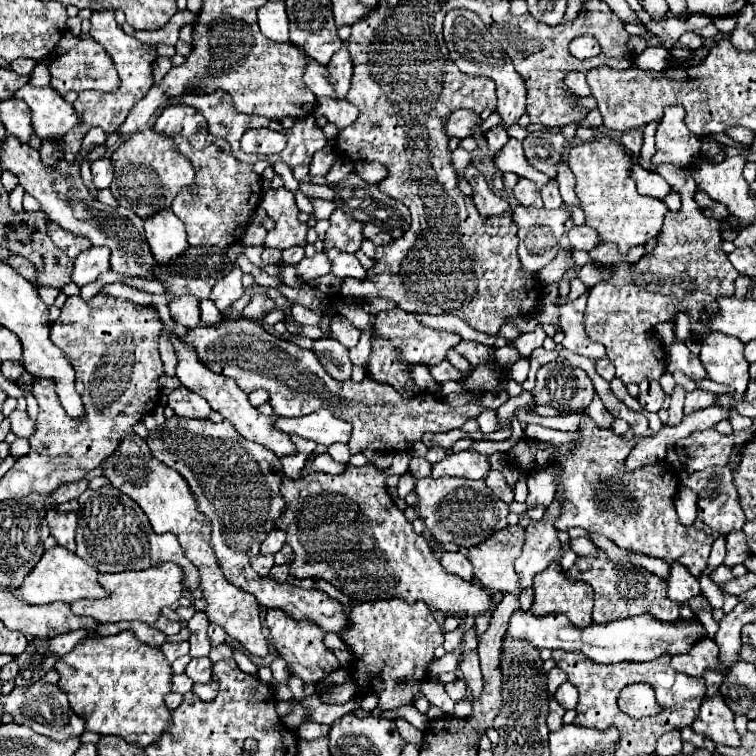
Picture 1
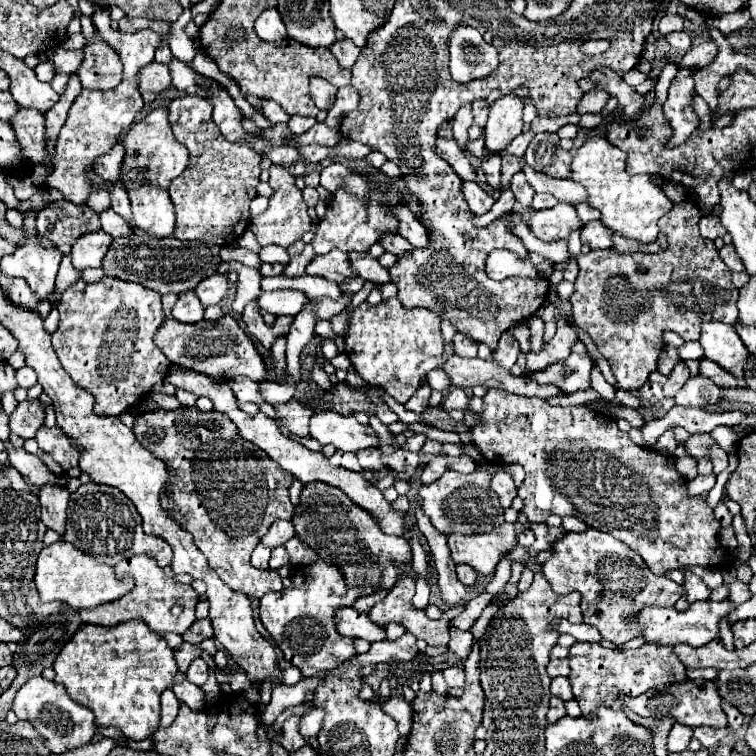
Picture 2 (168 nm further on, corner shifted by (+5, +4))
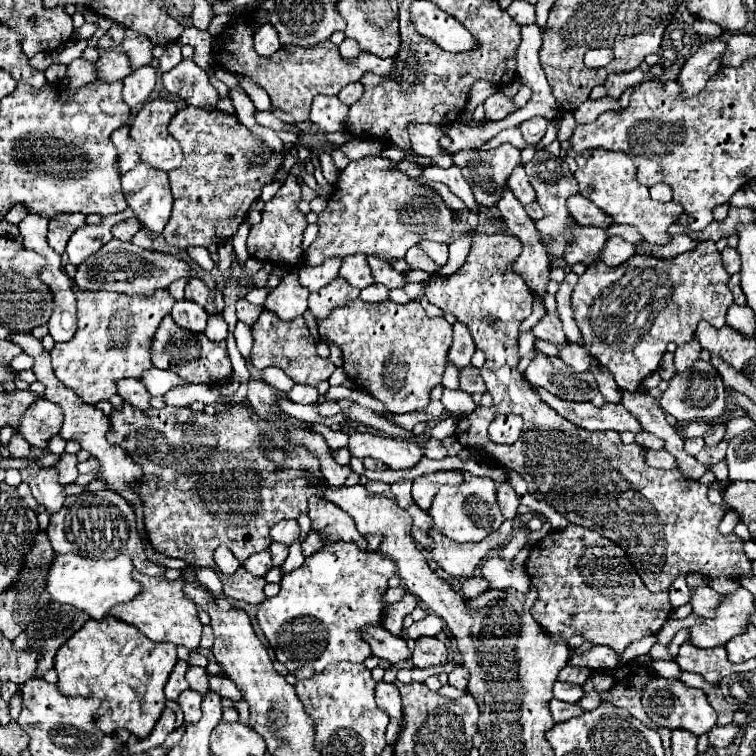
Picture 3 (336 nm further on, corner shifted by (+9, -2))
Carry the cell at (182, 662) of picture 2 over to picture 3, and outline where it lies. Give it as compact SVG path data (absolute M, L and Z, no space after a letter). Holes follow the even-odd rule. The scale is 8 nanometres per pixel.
M180 660L180 662L174 666L174 670L172 670L170 678L168 678L168 684L166 684L166 698L168 698L168 700L174 700L174 702L176 702L176 700L178 700L178 694L182 694L184 690L190 688L188 682L186 682L186 678L184 678L186 670L188 670L188 664L186 664L184 660Z

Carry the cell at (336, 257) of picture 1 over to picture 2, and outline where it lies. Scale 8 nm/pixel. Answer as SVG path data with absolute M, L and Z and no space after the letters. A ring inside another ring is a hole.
M348 252L348 256L350 256L350 266L354 268L356 276L362 276L364 280L370 280L374 284L390 282L388 270L384 266L380 266L376 258L372 258L364 252L362 254L360 252Z

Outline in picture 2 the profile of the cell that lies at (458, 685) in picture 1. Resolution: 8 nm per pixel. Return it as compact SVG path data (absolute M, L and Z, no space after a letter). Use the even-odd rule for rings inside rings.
M462 666L446 668L446 670L442 670L442 674L444 674L444 680L450 688L462 688L464 686L464 668Z

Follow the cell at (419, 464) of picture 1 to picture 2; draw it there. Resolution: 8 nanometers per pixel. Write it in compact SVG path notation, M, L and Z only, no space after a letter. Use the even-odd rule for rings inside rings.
M396 450L392 456L382 456L382 462L384 462L384 466L390 466L396 472L408 474L412 478L412 476L416 476L416 472L420 468L420 454Z

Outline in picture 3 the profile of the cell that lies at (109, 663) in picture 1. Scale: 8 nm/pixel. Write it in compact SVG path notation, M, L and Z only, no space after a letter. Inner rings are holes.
M106 616L104 620L90 618L82 630L74 632L72 638L68 638L62 644L62 650L56 654L54 670L58 672L58 688L66 696L96 696L104 698L100 710L98 710L98 728L106 730L106 734L116 732L118 728L130 730L138 738L146 738L154 724L158 722L166 698L164 698L164 684L168 682L168 676L178 662L176 658L176 646L174 644L156 644L140 634L138 628L124 624L122 620L116 620L114 616Z

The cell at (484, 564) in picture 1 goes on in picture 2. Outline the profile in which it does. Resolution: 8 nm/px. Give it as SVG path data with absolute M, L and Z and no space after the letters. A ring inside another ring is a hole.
M502 524L486 534L450 534L448 546L456 564L470 564L480 576L494 574L500 560L514 548L516 528L514 524Z

